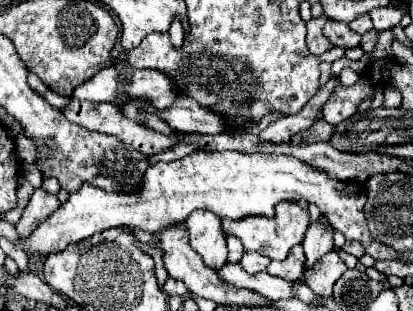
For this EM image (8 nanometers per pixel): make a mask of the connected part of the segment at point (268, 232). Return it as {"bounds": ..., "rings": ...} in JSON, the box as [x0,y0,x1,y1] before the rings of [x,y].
{"bounds":[222,203,308,259],"rings":[[[278,203],[274,207],[274,217],[246,217],[240,221],[230,221],[222,219],[222,229],[226,235],[234,235],[242,241],[244,249],[248,251],[258,251],[270,259],[286,259],[290,247],[302,243],[304,233],[308,229],[308,211],[300,209],[296,203]]]}

